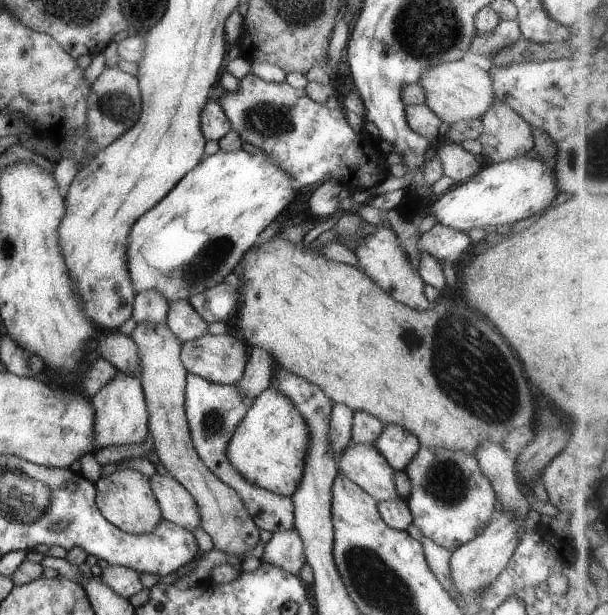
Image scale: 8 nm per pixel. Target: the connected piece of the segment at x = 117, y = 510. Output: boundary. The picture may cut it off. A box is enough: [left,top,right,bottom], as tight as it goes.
[95,469,163,534]

